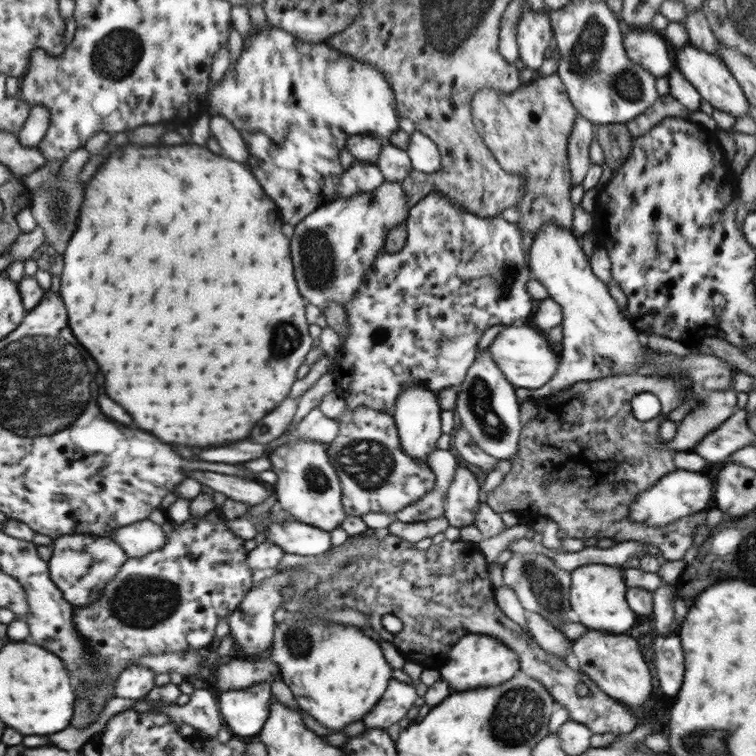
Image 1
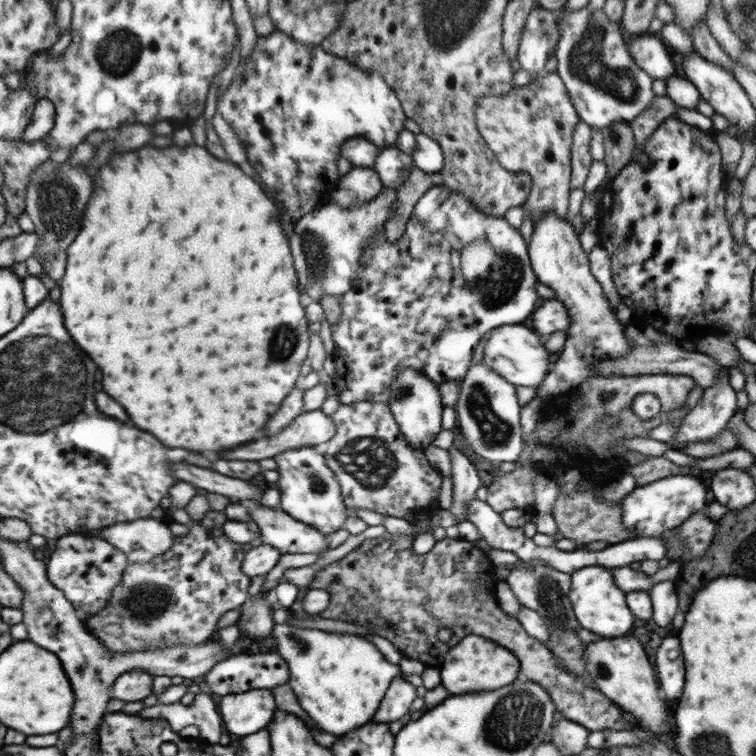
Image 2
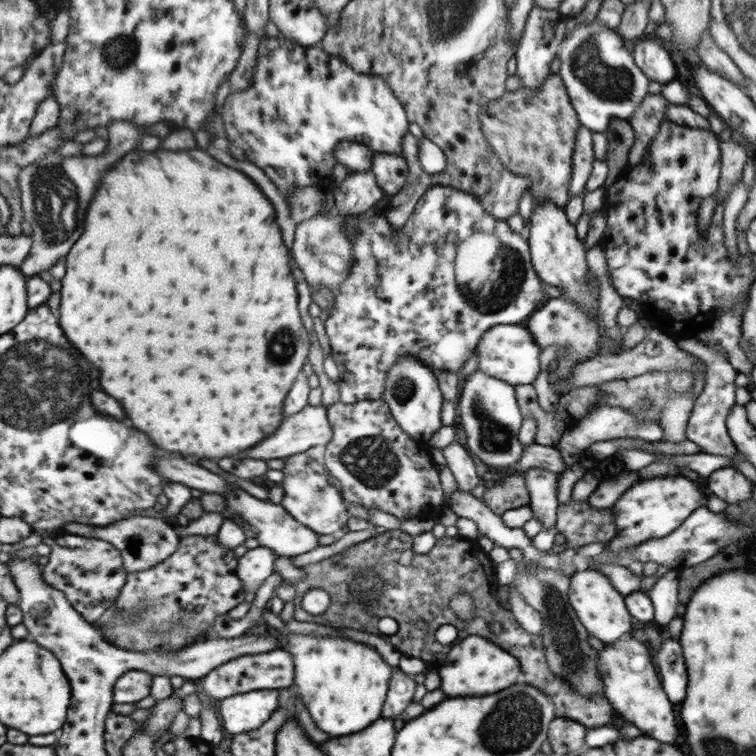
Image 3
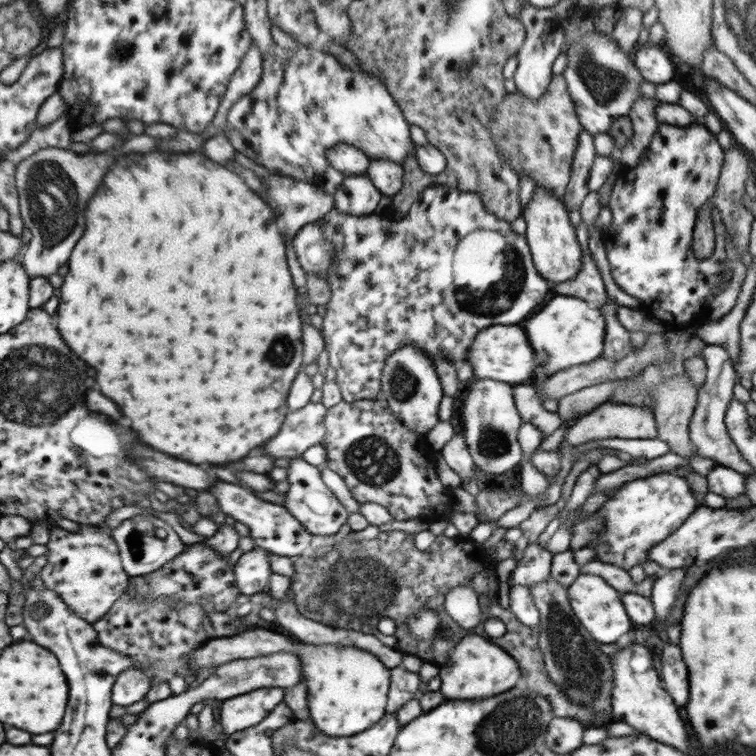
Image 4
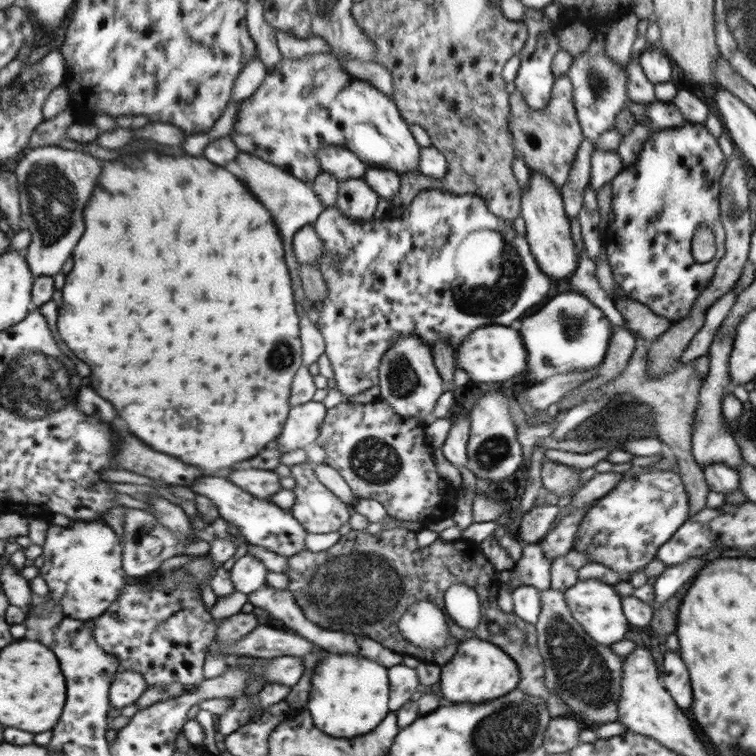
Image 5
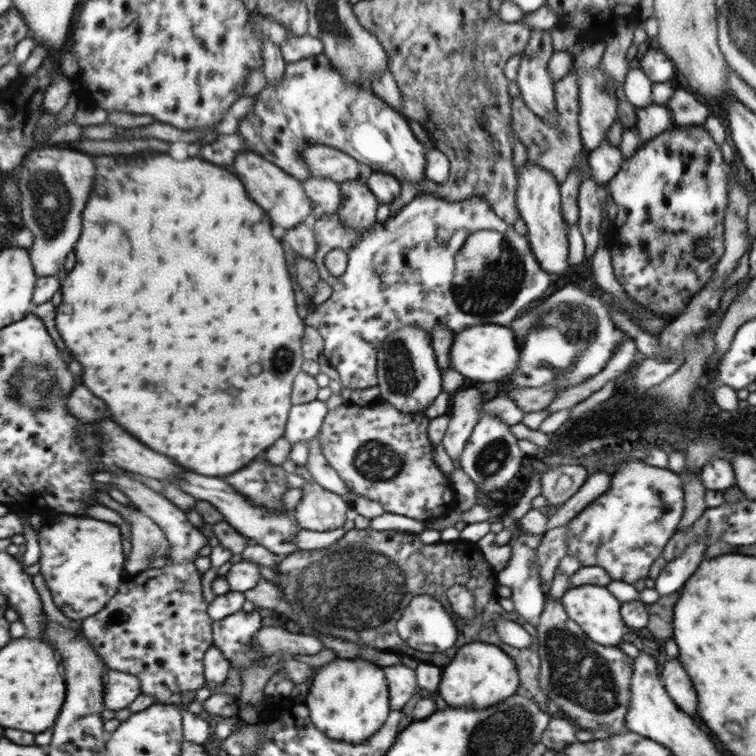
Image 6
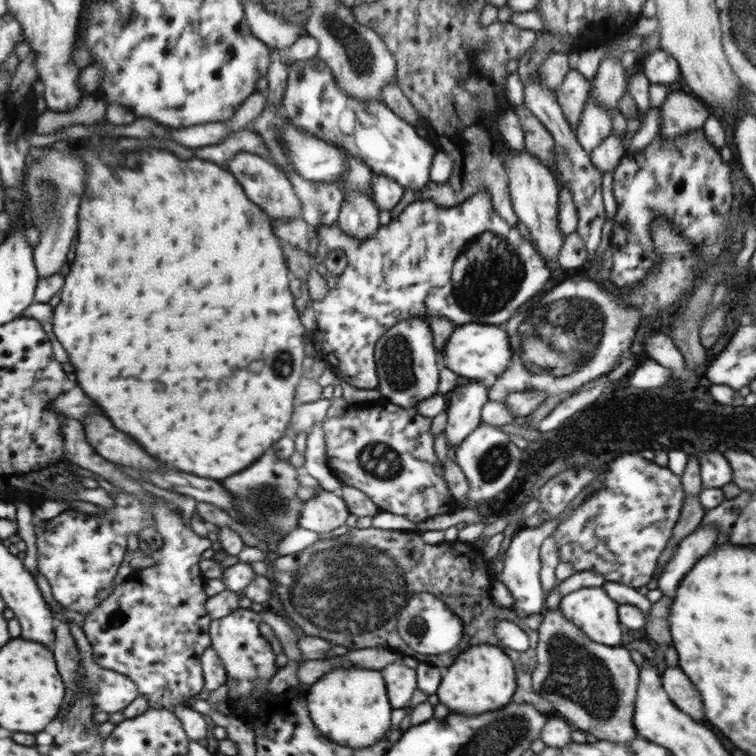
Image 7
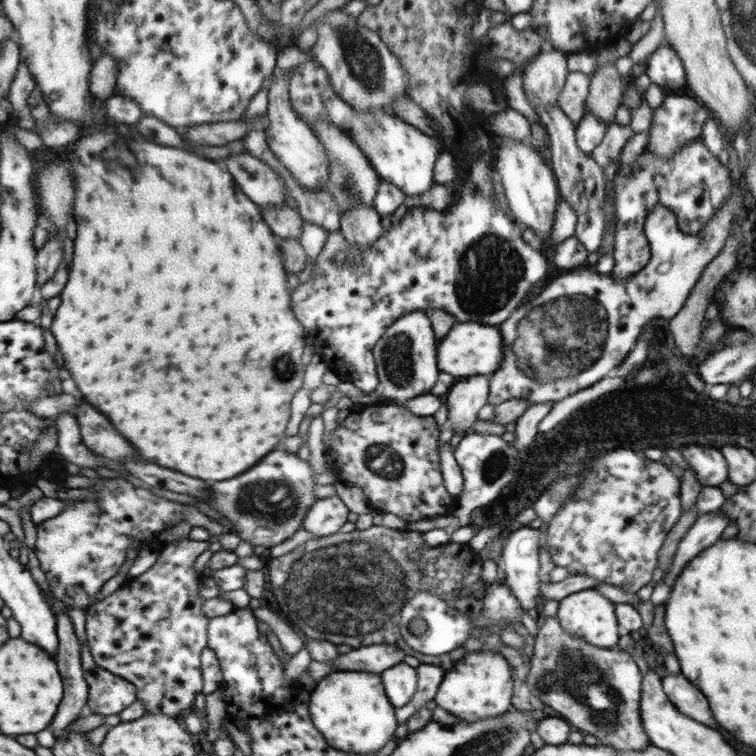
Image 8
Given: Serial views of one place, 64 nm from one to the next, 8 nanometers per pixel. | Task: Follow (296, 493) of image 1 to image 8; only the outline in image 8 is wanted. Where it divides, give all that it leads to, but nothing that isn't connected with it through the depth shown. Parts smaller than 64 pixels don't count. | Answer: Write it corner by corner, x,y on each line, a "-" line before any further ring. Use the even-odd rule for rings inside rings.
337,494
321,498
308,511
303,527
315,537
328,537
338,533
348,522
348,508

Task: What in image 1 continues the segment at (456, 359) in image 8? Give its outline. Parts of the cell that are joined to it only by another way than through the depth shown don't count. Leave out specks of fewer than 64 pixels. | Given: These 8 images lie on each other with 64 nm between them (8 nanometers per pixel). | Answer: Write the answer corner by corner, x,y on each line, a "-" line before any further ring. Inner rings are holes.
529,323
522,326
505,325
487,351
516,388
540,389
554,378
560,366
558,349
550,346
548,340
542,337
542,332
532,329

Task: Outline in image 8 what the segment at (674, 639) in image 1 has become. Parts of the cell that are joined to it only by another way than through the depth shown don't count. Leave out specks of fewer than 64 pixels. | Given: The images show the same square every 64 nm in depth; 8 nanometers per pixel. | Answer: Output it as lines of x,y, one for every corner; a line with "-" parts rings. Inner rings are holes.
681,671
676,675
668,673
664,677
663,683
664,690
680,711
706,726
715,727
716,730
721,728
720,723
710,712
710,706
708,706
708,700
704,698
704,694

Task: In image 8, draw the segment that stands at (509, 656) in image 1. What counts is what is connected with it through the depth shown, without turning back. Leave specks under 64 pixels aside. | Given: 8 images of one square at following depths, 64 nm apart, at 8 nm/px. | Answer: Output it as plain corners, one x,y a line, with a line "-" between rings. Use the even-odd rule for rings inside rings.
489,649
486,652
472,652
449,670
445,672
432,706
438,705
455,717
464,718
466,722
500,716
509,711
510,698
513,698
513,673
500,652

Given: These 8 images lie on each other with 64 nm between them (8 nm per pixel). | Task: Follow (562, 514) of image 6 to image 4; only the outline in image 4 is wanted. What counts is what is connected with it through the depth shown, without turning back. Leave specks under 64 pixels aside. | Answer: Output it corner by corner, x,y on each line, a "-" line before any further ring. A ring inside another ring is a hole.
672,452
649,460
641,466
635,466
632,470
627,471
625,468
620,468
617,471
609,473
601,473
595,481
593,492
608,492
623,485
630,480
630,477
644,478
656,473
668,473
679,471
682,466
691,466
695,471
698,471
702,476
706,476
712,468
717,464
715,460
702,458
694,455
690,458
682,458

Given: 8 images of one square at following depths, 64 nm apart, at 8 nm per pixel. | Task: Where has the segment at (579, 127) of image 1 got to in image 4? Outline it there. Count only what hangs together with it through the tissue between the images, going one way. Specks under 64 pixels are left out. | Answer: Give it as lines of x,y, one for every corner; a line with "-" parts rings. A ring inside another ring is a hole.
585,130
580,132
578,150
576,150
574,162
572,162
572,176
570,176
570,182
563,194
568,212
573,208
579,208
590,191
587,182
596,158
593,140
594,137
589,132

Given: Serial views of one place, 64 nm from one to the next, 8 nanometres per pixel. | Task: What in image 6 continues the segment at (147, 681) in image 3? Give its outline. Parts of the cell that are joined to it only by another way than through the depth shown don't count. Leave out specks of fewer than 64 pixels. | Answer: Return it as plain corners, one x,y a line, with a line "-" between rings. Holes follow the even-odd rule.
110,669
106,675
105,686
105,705
110,710
124,710
133,705
136,697
142,694
142,683
138,679
138,675
120,672
119,670

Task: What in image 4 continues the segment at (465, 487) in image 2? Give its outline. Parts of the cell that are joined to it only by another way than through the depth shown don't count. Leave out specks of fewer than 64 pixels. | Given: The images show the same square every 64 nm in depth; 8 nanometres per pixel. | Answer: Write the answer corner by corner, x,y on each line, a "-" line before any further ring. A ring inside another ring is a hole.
462,431
454,433
441,449
441,454
448,466
459,474
462,483
467,478
479,478

